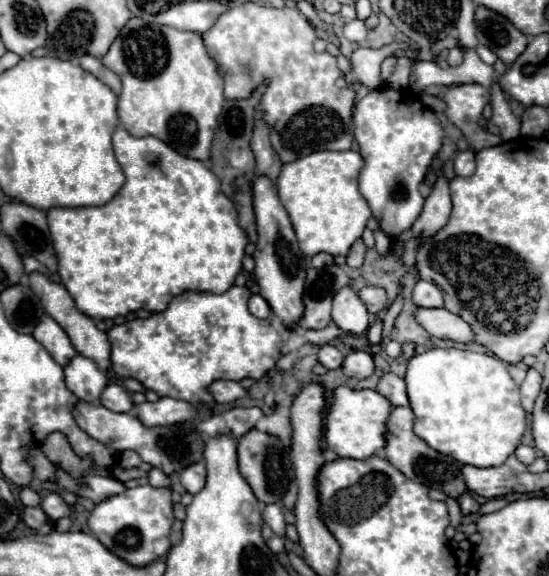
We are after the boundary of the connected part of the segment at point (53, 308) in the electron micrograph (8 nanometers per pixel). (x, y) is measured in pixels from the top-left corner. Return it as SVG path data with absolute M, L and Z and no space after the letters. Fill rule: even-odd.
M38 272L30 274L28 278L30 278L30 288L32 288L32 290L36 292L36 296L40 296L40 300L42 300L44 310L64 328L64 332L68 332L68 336L70 336L72 346L76 348L76 352L82 354L82 356L86 356L86 358L90 358L90 360L94 360L96 366L98 366L102 372L108 372L112 364L110 364L110 344L108 344L106 332L98 330L96 324L94 324L94 320L92 320L90 316L82 314L82 312L76 308L74 300L70 298L68 290L66 290L62 284L56 284L56 282L48 280L44 274L38 274Z

